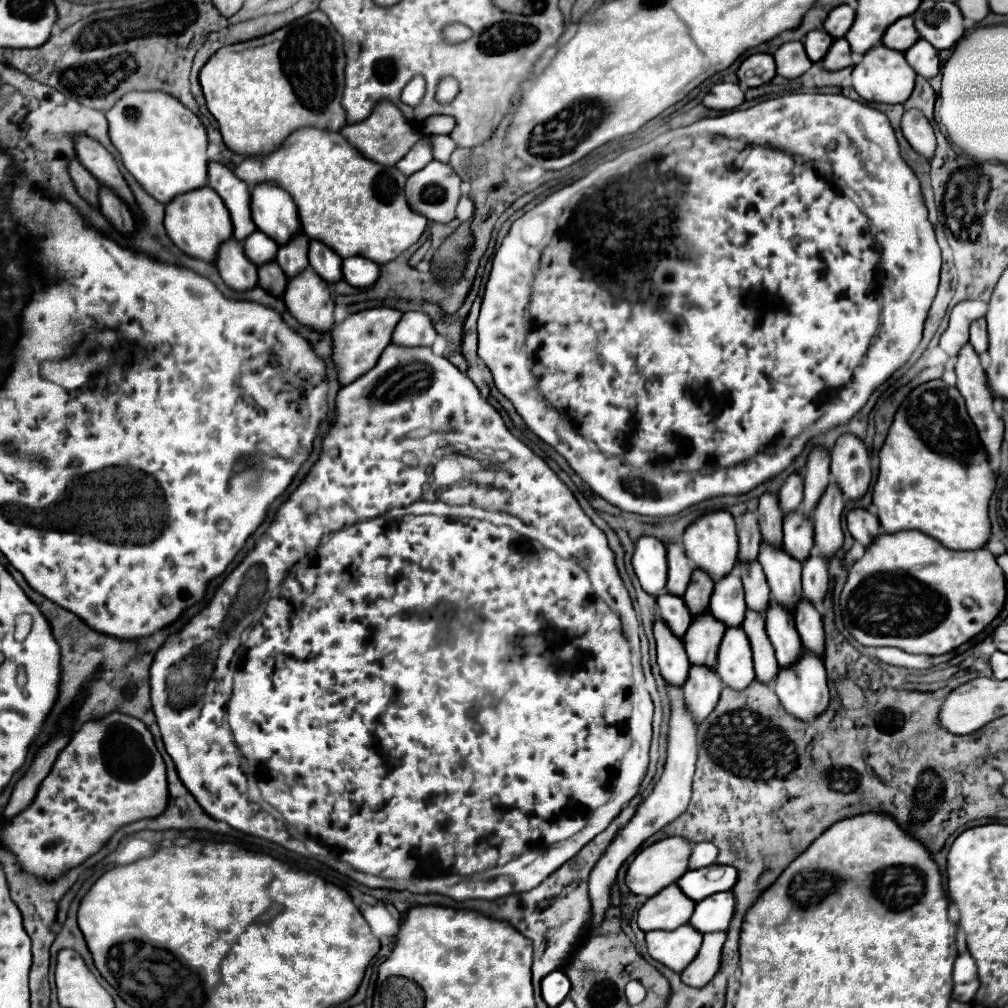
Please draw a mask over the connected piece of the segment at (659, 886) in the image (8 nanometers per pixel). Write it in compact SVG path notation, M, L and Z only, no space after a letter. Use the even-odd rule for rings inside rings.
M674 836L674 838L664 838L660 842L654 842L642 850L638 850L636 858L632 860L632 864L628 866L626 872L626 886L630 888L632 894L636 896L654 896L660 890L664 890L666 886L674 884L686 870L688 870L688 858L692 852L692 844L688 844L684 838Z

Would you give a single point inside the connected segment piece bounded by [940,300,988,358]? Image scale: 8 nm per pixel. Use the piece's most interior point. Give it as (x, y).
(964, 313)

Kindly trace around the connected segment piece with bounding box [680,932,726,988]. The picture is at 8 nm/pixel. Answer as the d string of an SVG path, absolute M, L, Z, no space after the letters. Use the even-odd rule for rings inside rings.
M724 932L704 934L704 942L702 942L702 948L700 948L696 960L690 962L688 968L680 974L684 984L688 984L692 988L702 988L704 984L708 984L714 978L714 974L720 968L724 940L726 940Z

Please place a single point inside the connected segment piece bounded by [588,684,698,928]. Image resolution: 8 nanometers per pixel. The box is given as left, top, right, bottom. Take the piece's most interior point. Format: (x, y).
(671, 795)

